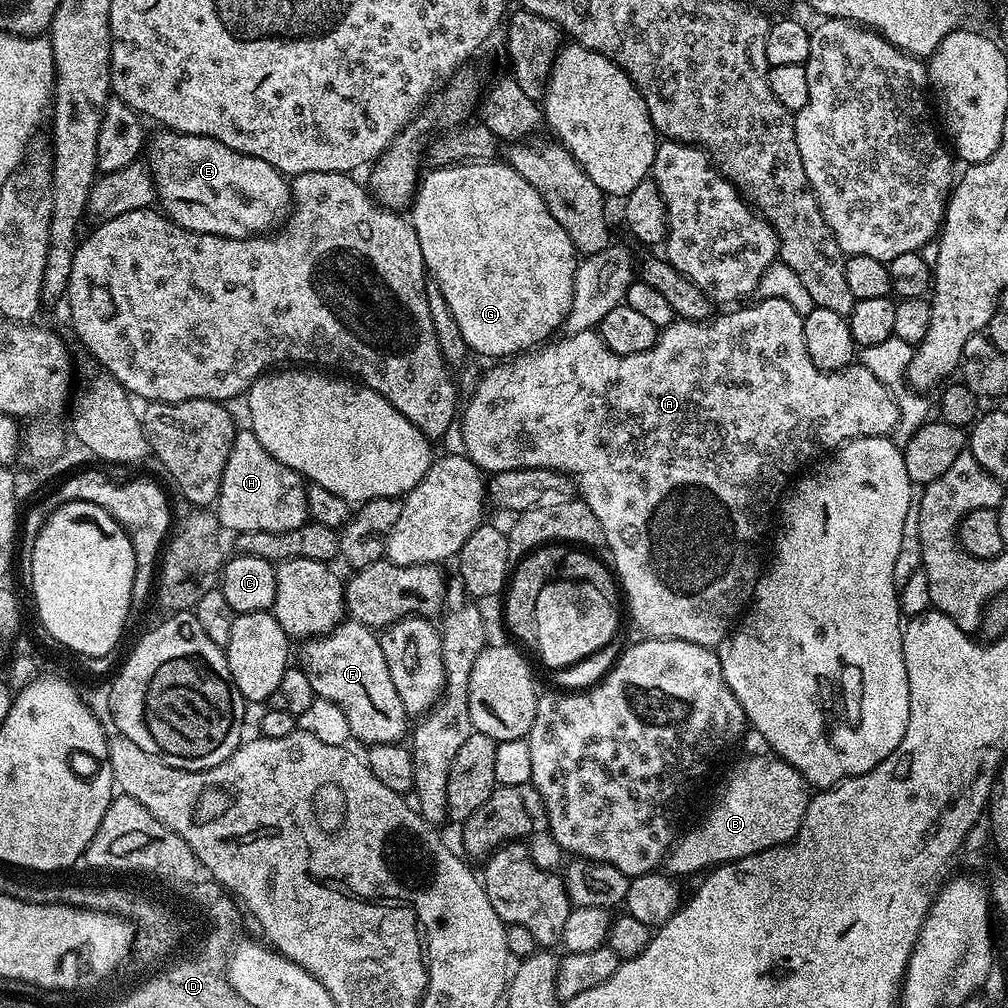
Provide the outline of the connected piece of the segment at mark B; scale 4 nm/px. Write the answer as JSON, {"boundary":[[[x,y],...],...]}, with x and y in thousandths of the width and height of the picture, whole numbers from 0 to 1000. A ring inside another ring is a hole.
{"boundary":[[[739,725],[737,738],[738,747],[731,752],[706,803],[684,825],[676,824],[663,842],[658,860],[668,870],[697,866],[761,841],[771,841],[774,837],[789,833],[793,827],[804,793],[802,775],[767,744],[754,726]]]}

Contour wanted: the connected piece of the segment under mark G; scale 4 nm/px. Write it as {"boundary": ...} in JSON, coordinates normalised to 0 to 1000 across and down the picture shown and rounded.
{"boundary":[[[461,161],[442,164],[438,167],[430,166],[416,180],[411,197],[408,199],[407,217],[415,232],[415,244],[419,244],[421,265],[428,277],[436,282],[438,296],[442,296],[442,304],[446,304],[446,312],[450,312],[450,319],[458,327],[458,335],[469,350],[476,353],[496,353],[492,355],[508,355],[513,351],[523,350],[533,343],[539,342],[554,325],[561,320],[566,298],[569,296],[570,270],[573,261],[571,245],[565,240],[565,232],[546,212],[542,200],[538,200],[538,192],[514,173],[503,161]]]}

